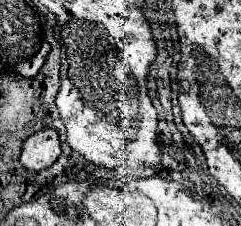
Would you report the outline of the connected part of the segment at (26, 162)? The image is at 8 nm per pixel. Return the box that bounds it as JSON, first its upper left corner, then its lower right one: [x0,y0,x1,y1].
[21,129,61,171]

